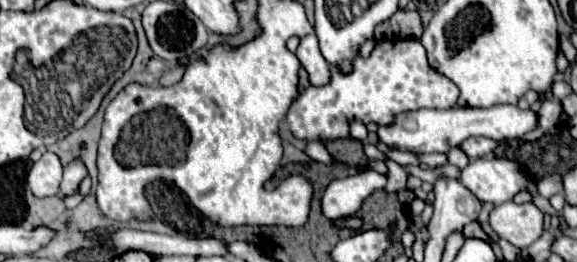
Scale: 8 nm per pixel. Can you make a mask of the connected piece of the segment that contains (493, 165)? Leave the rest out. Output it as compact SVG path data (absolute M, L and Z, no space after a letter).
M492 157L470 161L460 173L460 183L468 187L482 203L504 203L512 201L518 191L526 189L530 179L518 161Z

